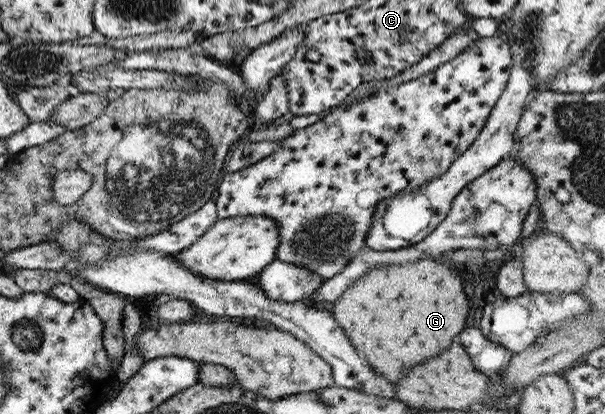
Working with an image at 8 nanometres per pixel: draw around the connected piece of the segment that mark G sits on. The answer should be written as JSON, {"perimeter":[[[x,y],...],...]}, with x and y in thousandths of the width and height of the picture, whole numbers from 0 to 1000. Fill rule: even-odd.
{"perimeter":[[[696,621],[688,630],[678,635],[645,635],[636,640],[623,640],[615,652],[608,652],[602,667],[592,671],[588,681],[582,681],[562,717],[544,739],[545,758],[554,771],[554,778],[567,797],[570,809],[577,816],[590,855],[598,865],[607,867],[615,896],[620,896],[625,906],[630,906],[638,920],[651,928],[660,915],[664,915],[674,896],[678,896],[686,882],[691,882],[696,872],[707,867],[709,862],[719,862],[729,848],[734,848],[760,804],[760,797],[769,787],[772,766],[772,751],[775,749],[775,727],[767,708],[764,686],[760,681],[760,664],[757,650],[750,650],[740,640],[731,640],[721,626],[711,626]]]}

